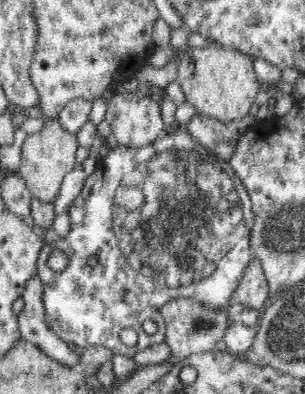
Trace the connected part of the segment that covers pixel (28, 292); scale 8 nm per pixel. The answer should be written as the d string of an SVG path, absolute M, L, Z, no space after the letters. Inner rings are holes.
M32 276L24 286L21 296L25 302L23 311L18 315L18 327L24 341L34 343L42 348L52 359L60 363L78 367L78 355L68 348L68 343L62 342L47 325L45 306L43 302L43 282L40 277Z

